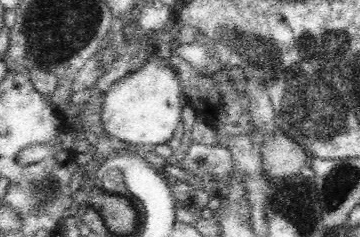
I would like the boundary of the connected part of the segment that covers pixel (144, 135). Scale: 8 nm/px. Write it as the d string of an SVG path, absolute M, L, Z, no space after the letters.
M156 55L146 60L144 65L128 72L122 79L114 81L103 95L102 126L108 137L116 137L134 145L162 145L172 139L174 129L180 122L180 84L176 71L171 66L171 58Z

